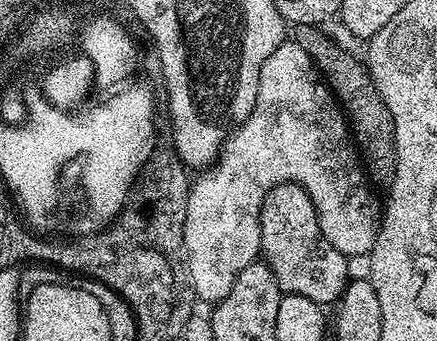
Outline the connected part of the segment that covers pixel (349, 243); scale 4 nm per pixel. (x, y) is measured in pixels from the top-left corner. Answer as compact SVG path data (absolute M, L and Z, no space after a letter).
M293 40L283 41L273 56L265 60L253 110L245 121L231 131L218 158L200 174L203 175L190 183L183 232L187 276L195 279L195 286L198 286L195 298L198 301L214 304L229 296L233 280L237 280L243 269L260 257L259 217L263 197L283 182L296 182L309 191L315 210L319 213L320 230L329 232L333 248L337 248L337 252L349 260L355 260L362 254L363 257L370 255L375 237L379 235L381 210L375 207L375 198L367 187L369 178L353 141L349 123L313 60L309 60L301 44Z

